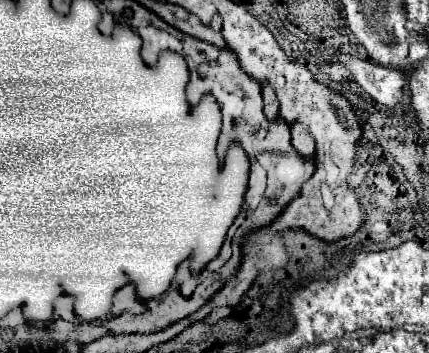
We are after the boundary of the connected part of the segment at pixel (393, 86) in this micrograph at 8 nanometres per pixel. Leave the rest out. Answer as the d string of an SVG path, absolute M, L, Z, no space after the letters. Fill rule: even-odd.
M336 52L336 60L344 64L352 78L378 102L384 106L396 106L402 100L402 88L406 86L406 76L400 70L380 66L356 56Z

